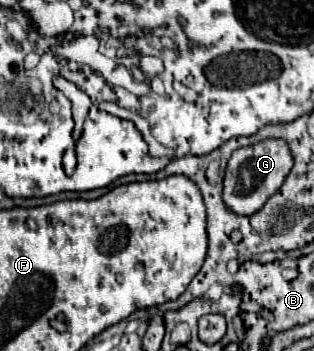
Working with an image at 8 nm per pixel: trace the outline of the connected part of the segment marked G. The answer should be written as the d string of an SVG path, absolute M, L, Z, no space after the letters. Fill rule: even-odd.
M266 138L254 146L238 148L226 166L224 196L222 196L226 206L238 214L258 212L264 206L264 202L282 186L292 166L294 166L294 158L290 146L282 138Z

